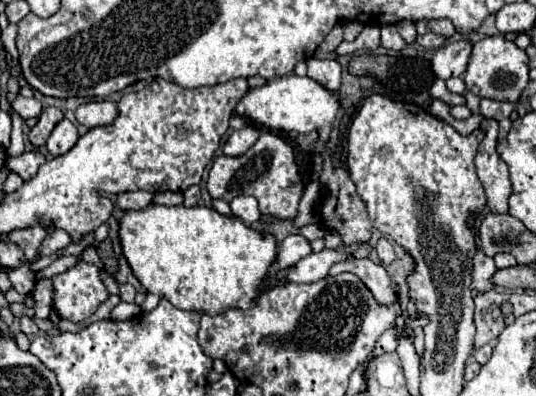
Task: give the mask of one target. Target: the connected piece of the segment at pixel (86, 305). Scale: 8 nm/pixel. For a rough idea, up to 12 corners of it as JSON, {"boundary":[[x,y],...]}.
{"boundary":[[79,262],[51,280],[61,318],[83,322],[109,296],[99,270]]}

